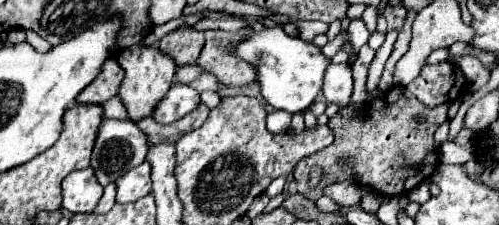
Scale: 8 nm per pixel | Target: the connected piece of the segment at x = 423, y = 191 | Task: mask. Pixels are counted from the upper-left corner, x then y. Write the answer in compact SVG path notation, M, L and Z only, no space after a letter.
M422 183L412 191L407 193L407 197L410 202L417 202L419 204L425 203L431 198L431 193L429 191L430 184Z

